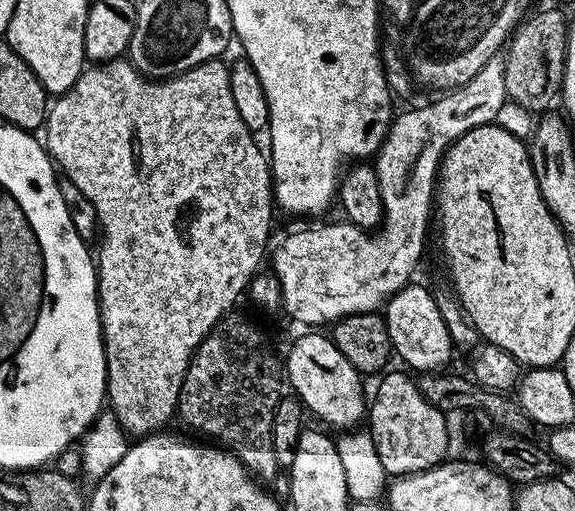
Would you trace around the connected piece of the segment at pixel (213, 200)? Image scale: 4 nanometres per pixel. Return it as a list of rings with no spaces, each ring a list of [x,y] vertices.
[[[123,57],[89,65],[78,76],[78,80],[74,80],[72,87],[49,105],[48,116],[42,127],[42,138],[53,163],[62,171],[63,177],[78,186],[97,212],[99,233],[102,235],[98,242],[98,301],[108,373],[106,402],[111,413],[120,421],[124,433],[129,436],[147,436],[163,431],[167,427],[164,425],[174,418],[179,392],[183,388],[193,354],[220,319],[235,307],[232,305],[239,300],[240,293],[243,290],[245,293],[252,279],[257,277],[264,249],[268,246],[268,233],[272,230],[274,187],[270,162],[265,151],[263,154],[259,144],[252,139],[255,138],[253,131],[248,130],[246,124],[242,124],[242,116],[238,116],[234,95],[230,93],[230,69],[222,63],[220,60],[204,62],[184,74],[163,80],[144,77],[136,71],[131,61]]]

